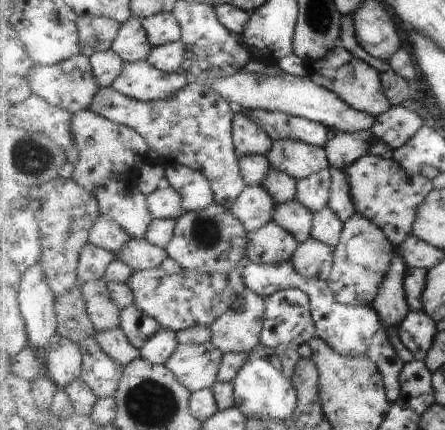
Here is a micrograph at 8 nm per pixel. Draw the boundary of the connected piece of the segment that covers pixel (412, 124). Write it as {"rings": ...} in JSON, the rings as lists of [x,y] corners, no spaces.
{"rings":[[[400,105],[380,115],[373,131],[395,151],[411,142],[424,127],[424,119],[416,111]]]}

